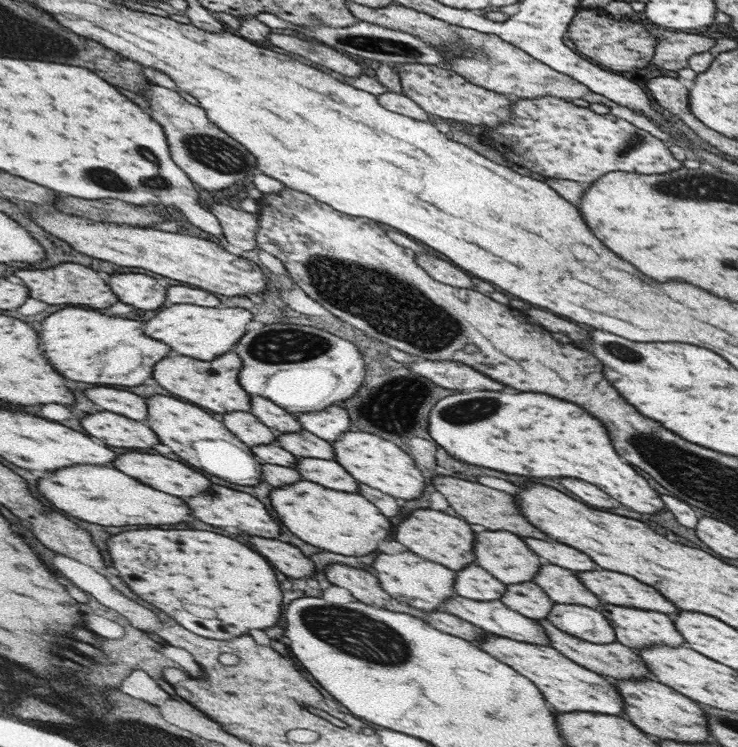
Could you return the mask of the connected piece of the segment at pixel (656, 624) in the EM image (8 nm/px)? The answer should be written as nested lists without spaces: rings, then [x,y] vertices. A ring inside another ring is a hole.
[[[608,603],[600,604],[598,610],[604,614],[604,618],[610,620],[612,628],[616,630],[617,642],[630,648],[642,648],[650,644],[682,646],[684,642],[666,614]]]

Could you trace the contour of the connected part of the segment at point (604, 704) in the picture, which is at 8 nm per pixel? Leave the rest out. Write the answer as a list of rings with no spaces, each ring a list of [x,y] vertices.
[[[486,635],[480,642],[473,642],[474,646],[480,647],[484,652],[492,654],[494,658],[500,658],[500,662],[512,666],[518,674],[524,674],[530,682],[538,686],[544,700],[552,704],[558,712],[600,712],[600,714],[614,714],[622,716],[624,704],[616,688],[606,682],[602,676],[574,664],[566,656],[562,656],[558,650],[550,645],[519,642],[517,640],[498,636]]]

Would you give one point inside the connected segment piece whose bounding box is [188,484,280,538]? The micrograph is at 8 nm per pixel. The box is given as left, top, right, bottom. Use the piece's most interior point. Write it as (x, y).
(224, 507)

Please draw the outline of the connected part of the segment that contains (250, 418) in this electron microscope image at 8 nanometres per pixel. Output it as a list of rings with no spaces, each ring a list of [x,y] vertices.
[[[244,411],[228,412],[228,414],[222,414],[222,418],[224,422],[228,422],[232,430],[236,430],[236,434],[240,434],[240,438],[244,438],[244,442],[248,442],[248,446],[276,443],[278,434],[262,424],[253,414]]]

